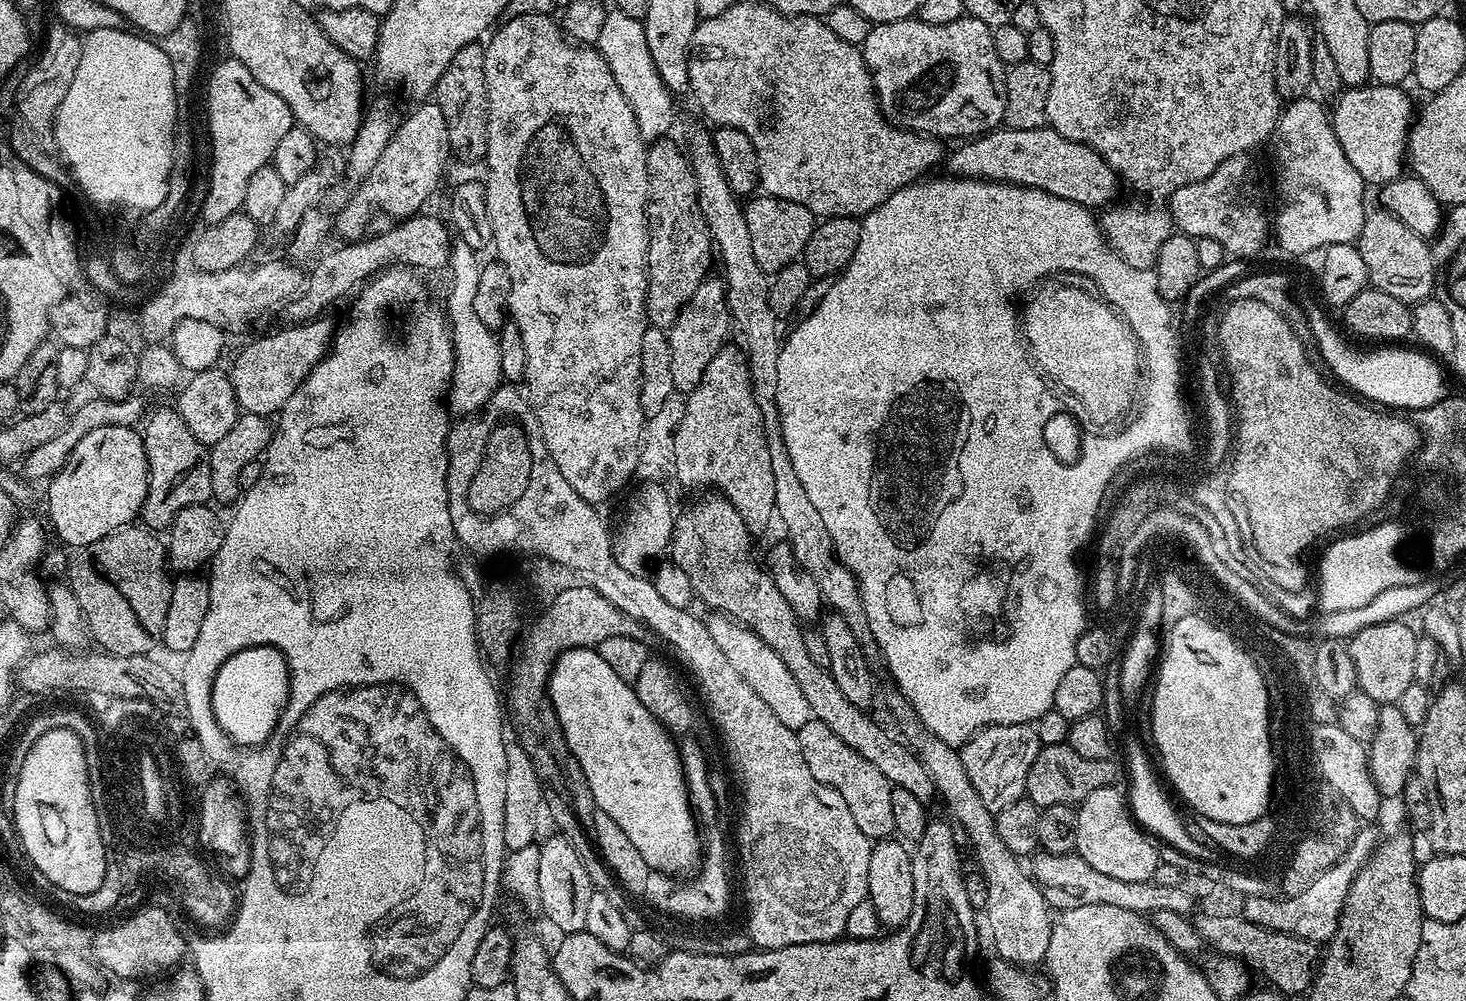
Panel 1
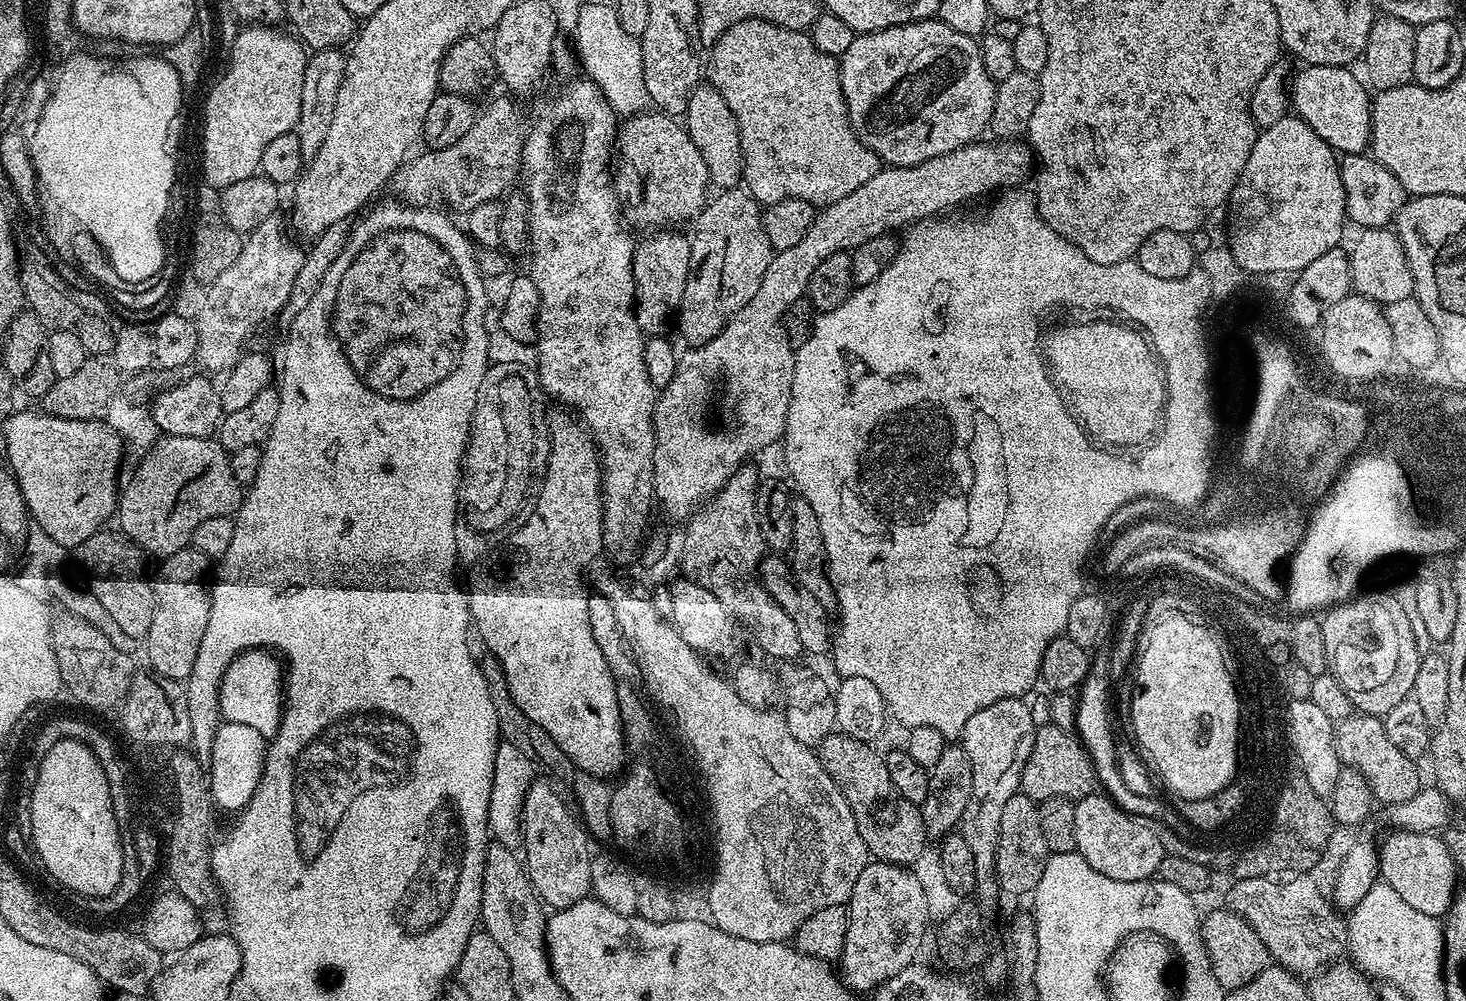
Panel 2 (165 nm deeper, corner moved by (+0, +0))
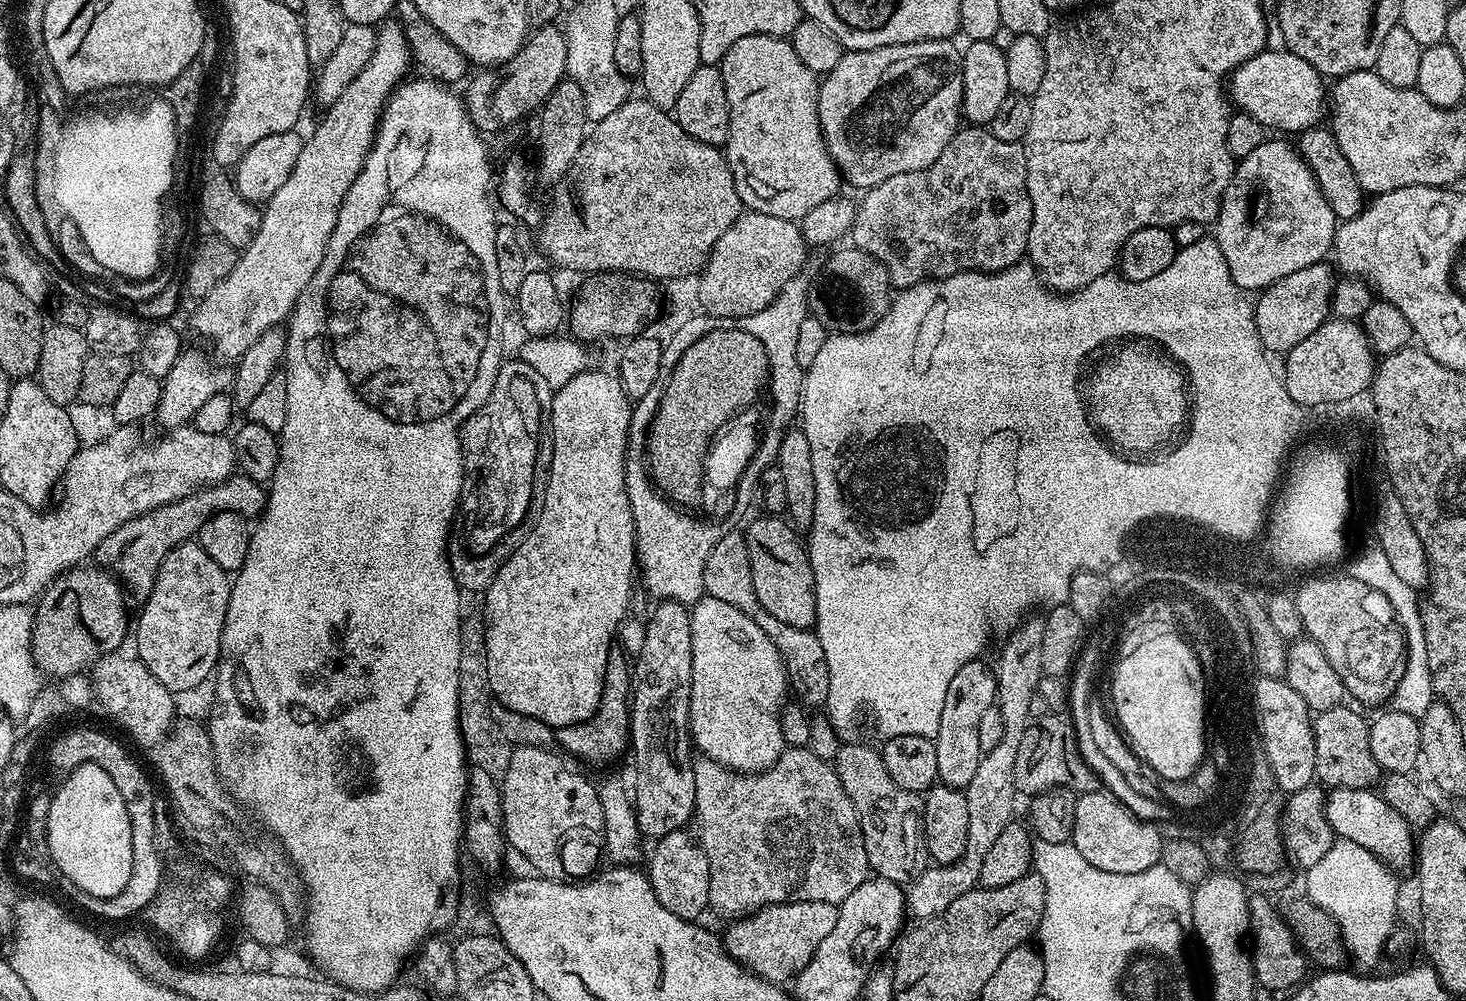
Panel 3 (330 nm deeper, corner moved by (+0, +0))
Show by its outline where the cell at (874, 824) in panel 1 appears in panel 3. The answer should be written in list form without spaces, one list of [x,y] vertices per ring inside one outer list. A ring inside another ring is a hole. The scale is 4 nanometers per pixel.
[[[844,742],[839,745],[834,759],[834,767],[850,802],[854,802],[856,813],[860,816],[860,829],[864,835],[866,858],[869,869],[879,879],[889,880],[901,886],[911,885],[929,867],[930,857],[926,838],[924,837],[924,802],[917,793],[902,790],[894,778],[890,778],[890,770],[886,770],[886,762],[879,751],[876,752],[868,744]]]

